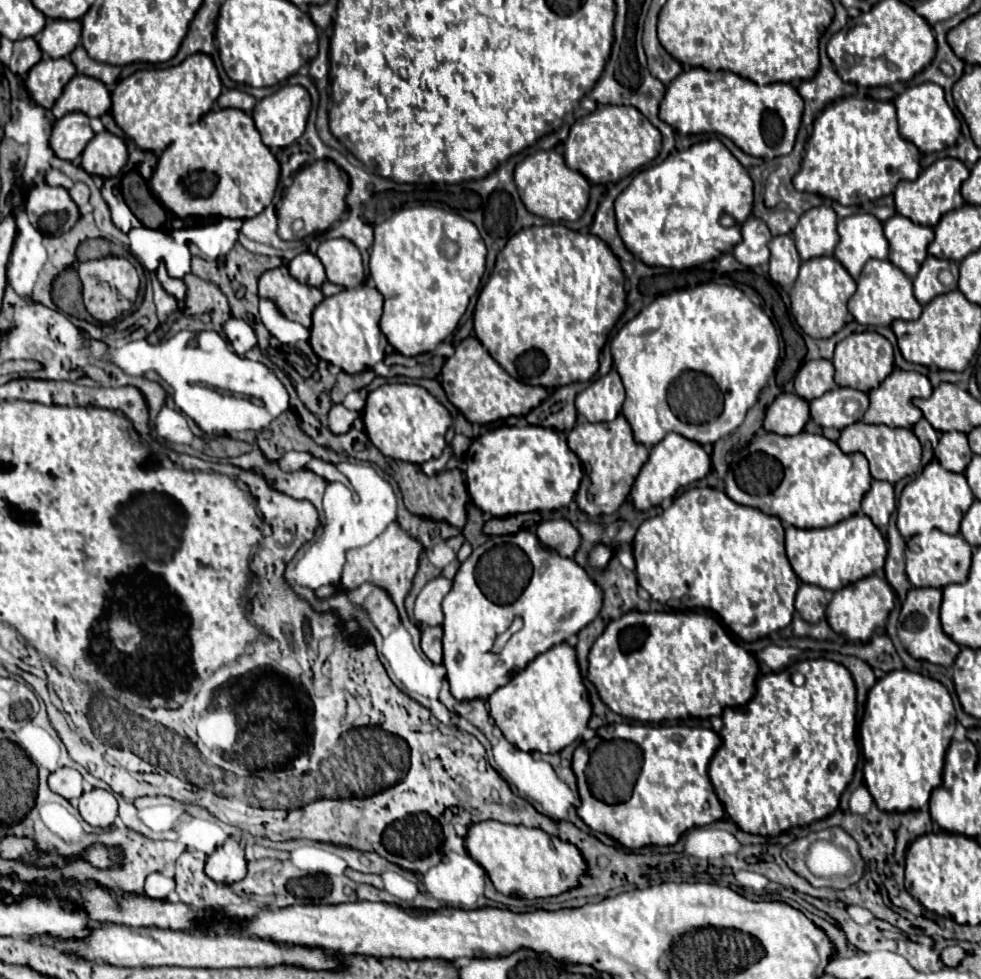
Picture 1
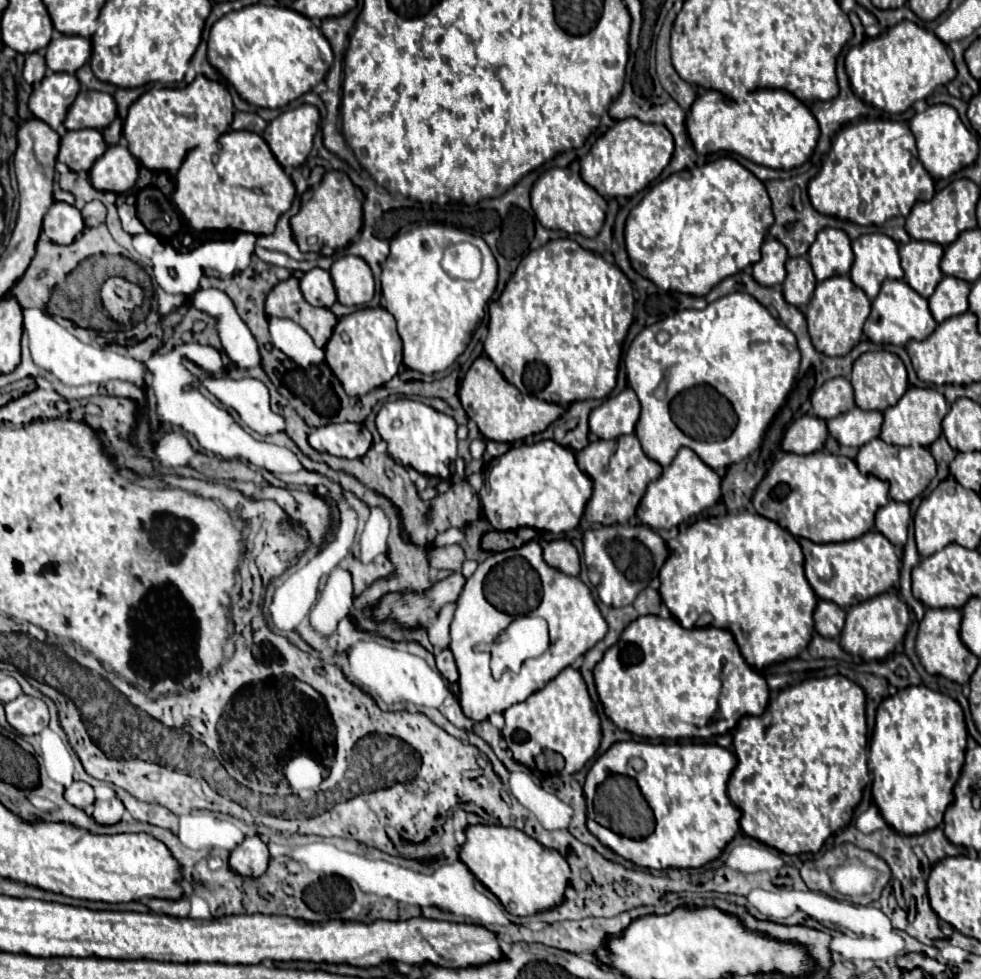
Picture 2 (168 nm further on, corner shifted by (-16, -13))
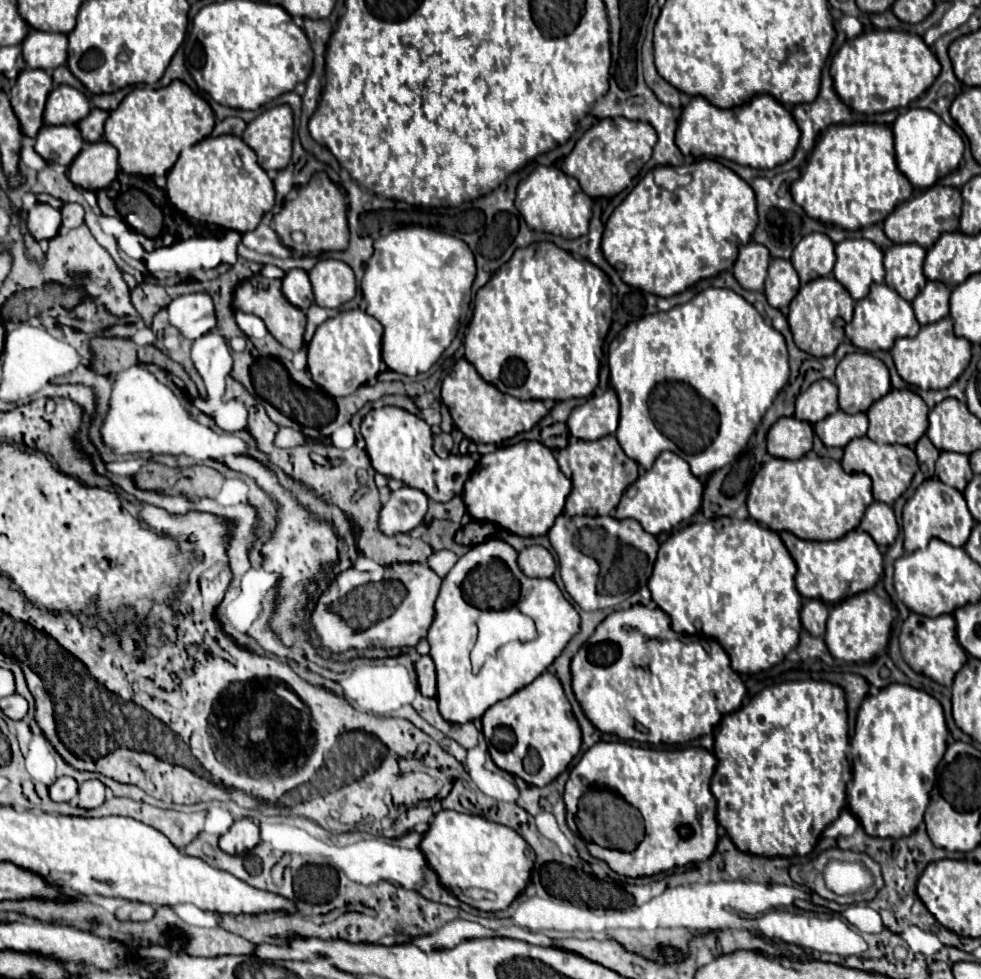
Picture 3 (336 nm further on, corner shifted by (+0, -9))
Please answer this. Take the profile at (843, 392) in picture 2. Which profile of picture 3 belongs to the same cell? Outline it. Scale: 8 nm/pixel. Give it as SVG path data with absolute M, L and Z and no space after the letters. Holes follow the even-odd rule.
M830 380L814 382L796 398L796 418L816 424L838 410L838 388Z

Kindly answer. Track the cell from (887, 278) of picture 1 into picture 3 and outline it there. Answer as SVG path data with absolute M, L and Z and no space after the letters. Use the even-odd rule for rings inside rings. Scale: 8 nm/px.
M886 284L872 286L870 294L856 302L854 318L844 326L844 332L852 340L852 344L866 352L890 350L898 338L912 338L918 334L918 330L920 330L920 324L914 316L910 302L900 298L900 294Z

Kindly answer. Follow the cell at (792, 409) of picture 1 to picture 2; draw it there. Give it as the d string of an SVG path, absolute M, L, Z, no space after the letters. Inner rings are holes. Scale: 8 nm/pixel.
M806 414L790 424L790 428L784 434L782 448L794 454L812 454L824 446L826 436L826 422L818 416Z

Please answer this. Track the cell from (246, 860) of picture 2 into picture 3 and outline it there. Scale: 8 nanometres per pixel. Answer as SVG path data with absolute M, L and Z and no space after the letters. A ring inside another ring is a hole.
M240 818L232 824L232 828L220 836L220 848L228 854L240 854L244 850L252 850L260 842L258 826L252 818Z

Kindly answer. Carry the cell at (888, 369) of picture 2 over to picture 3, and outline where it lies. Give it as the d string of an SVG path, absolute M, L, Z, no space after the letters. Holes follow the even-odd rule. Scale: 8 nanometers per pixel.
M868 352L842 358L836 368L836 386L840 390L840 410L846 414L868 412L876 400L892 390L888 368Z

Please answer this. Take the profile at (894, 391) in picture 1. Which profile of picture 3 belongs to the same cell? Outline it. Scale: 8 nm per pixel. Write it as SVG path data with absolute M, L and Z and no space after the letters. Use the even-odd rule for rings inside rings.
M890 390L884 398L874 402L872 408L868 410L868 420L870 420L868 438L880 444L904 444L914 448L928 428L926 416L928 416L928 406L918 394L910 390Z

